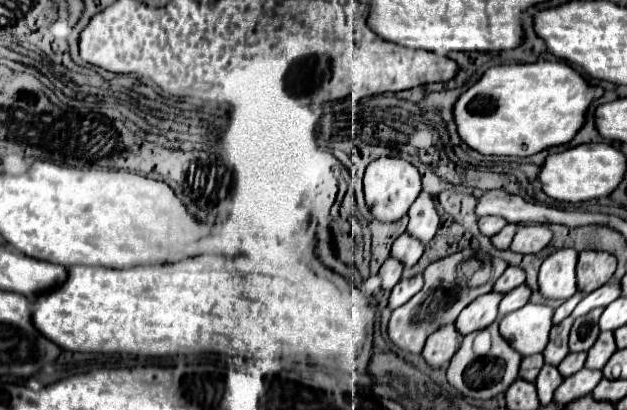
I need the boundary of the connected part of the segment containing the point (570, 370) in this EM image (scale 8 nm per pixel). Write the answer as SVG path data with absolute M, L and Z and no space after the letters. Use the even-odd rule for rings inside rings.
M570 353L570 355L558 365L558 371L562 373L562 377L570 377L570 375L578 373L578 371L584 367L584 361L586 361L586 353Z

